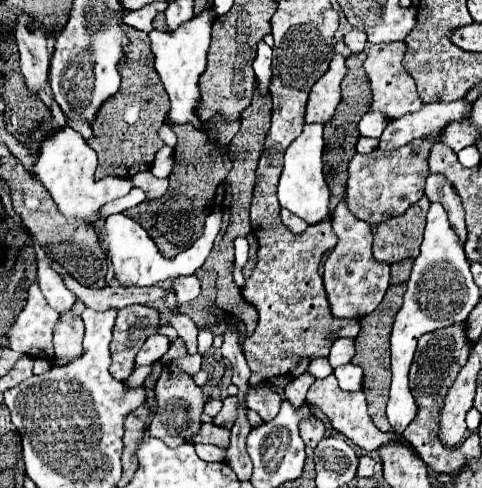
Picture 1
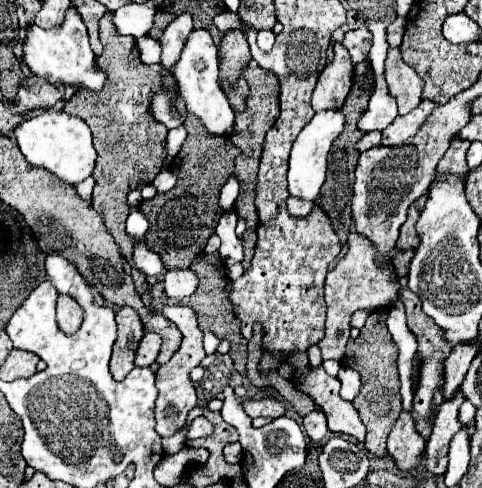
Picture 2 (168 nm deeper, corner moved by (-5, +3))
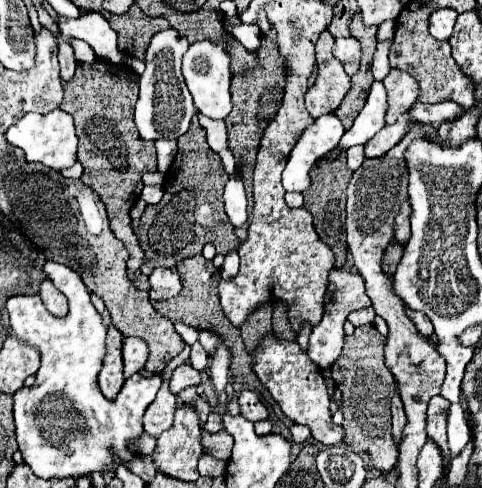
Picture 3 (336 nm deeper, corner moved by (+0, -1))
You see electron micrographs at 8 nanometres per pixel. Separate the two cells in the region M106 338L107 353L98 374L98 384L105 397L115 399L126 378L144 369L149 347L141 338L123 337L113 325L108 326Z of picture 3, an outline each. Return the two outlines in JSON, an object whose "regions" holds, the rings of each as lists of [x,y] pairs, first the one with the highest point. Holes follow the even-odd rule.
{"regions":[[[[115,326],[107,329],[105,359],[102,362],[101,373],[98,374],[98,384],[101,393],[108,399],[115,399],[126,380],[122,357],[123,334]]],[[[124,337],[122,357],[125,378],[143,370],[148,360],[149,347],[145,340],[136,337]]]]}

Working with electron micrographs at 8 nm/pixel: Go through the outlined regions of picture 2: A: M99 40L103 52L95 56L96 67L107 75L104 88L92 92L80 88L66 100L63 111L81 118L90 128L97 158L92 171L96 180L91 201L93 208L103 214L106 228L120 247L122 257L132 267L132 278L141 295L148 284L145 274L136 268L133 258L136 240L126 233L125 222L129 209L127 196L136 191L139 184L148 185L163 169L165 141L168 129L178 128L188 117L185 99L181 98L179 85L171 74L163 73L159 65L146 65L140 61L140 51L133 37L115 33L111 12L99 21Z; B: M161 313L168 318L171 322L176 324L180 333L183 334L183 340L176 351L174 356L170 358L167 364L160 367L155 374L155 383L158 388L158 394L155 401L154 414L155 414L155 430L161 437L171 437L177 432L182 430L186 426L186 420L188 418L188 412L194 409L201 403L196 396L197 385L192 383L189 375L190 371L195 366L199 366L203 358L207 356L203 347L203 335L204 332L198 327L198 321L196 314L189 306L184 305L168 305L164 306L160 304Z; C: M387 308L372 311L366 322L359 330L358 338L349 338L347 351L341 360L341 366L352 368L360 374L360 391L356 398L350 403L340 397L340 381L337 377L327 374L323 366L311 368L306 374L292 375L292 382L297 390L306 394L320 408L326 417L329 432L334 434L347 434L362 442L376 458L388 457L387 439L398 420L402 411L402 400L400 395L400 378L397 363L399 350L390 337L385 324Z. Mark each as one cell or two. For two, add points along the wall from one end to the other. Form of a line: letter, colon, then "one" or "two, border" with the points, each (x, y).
A: two, border (176, 84), (169, 86), (163, 81), (150, 94), (147, 107), (149, 114), (168, 128)
B: one
C: two, border (351, 402), (365, 428), (363, 443)

